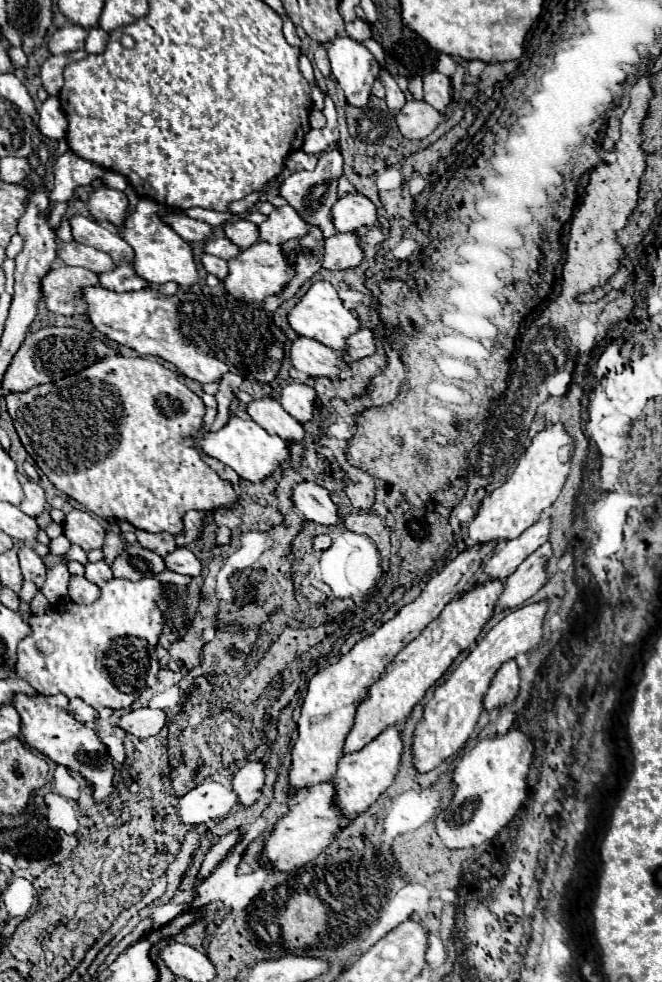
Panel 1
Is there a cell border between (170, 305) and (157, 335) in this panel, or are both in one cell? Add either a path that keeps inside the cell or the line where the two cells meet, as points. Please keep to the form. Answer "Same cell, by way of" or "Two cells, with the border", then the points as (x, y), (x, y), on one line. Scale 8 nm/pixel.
Same cell, by way of (168, 314)

